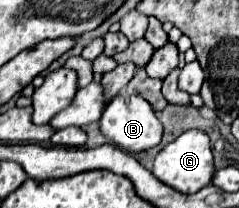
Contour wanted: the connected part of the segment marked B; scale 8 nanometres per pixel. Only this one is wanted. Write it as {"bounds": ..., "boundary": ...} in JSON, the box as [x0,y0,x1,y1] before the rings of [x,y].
{"bounds":[99,95,163,153],"boundary":[[[121,95],[117,99],[113,99],[113,103],[109,103],[105,107],[99,123],[101,123],[103,135],[113,145],[117,145],[117,147],[121,147],[123,151],[129,151],[129,153],[139,153],[139,151],[145,151],[145,149],[159,145],[161,135],[163,135],[163,125],[155,117],[153,107],[149,107],[149,103],[141,97],[137,97],[137,95],[133,95],[129,101],[125,101]]]}

